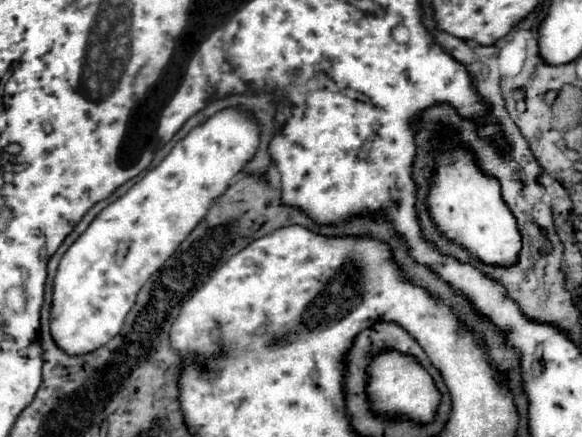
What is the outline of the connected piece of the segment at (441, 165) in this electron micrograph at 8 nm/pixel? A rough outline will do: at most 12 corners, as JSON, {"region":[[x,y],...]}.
{"region":[[451,141],[427,197],[439,229],[513,265],[517,223],[495,177]]}

